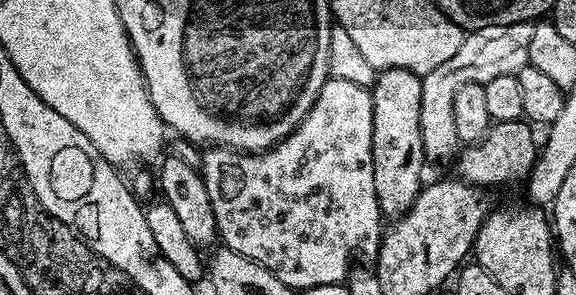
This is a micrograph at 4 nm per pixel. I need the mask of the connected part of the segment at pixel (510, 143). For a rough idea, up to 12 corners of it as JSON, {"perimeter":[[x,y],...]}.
{"perimeter":[[493,122],[455,174],[481,189],[527,180],[538,139],[527,122]]}

